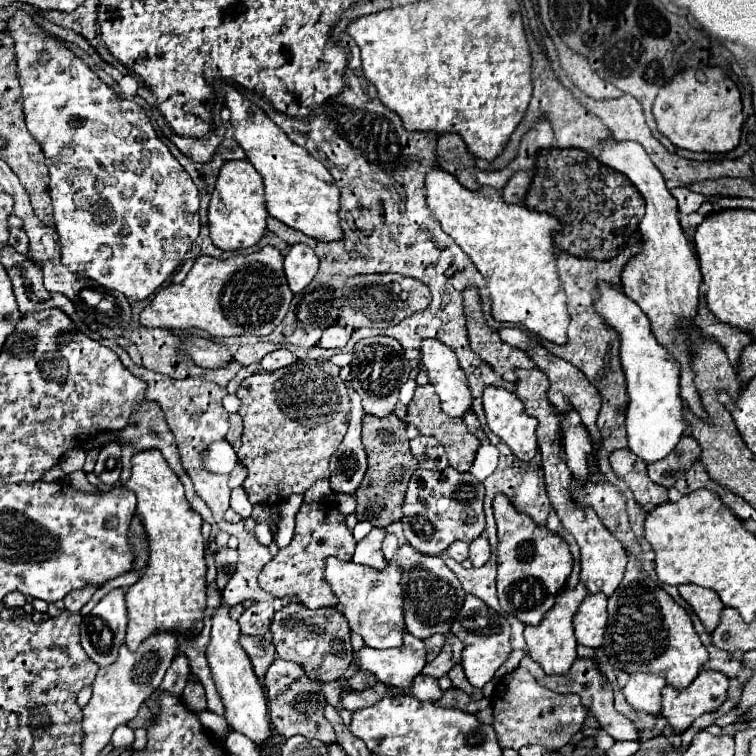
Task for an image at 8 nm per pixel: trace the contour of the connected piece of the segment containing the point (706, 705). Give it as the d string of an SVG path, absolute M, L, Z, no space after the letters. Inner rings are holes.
M702 669L684 691L666 685L662 691L662 715L676 733L682 733L696 717L720 709L726 701L728 685L730 683L724 673L710 669Z

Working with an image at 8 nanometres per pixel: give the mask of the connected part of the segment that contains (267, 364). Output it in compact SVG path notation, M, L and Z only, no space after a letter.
M278 349L278 351L268 353L268 355L260 361L260 365L262 365L264 371L272 373L272 371L276 371L276 369L282 369L282 367L294 363L294 361L296 361L296 357L294 357L288 349Z

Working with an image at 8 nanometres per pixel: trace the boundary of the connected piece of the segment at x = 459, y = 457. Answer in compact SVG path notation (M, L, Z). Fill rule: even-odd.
M430 383L424 385L424 387L420 387L420 385L416 387L414 399L408 403L408 419L406 421L408 421L408 425L414 425L422 435L432 435L444 445L450 467L454 467L460 473L466 473L472 467L476 451L480 447L480 441L478 441L476 435L472 435L466 429L466 423L462 419L452 419L442 411L440 399L438 399L438 395L436 395L436 391L434 391L434 387Z

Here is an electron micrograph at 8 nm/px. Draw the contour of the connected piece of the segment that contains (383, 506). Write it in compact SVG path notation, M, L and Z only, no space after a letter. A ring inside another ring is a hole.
M370 415L364 417L362 423L364 431L364 447L368 453L368 475L364 477L362 487L356 491L358 507L356 515L358 521L370 521L376 527L388 527L394 521L402 519L402 503L406 495L408 481L412 471L418 469L418 461L410 451L410 441L406 437L406 423L400 421L396 415L388 415L384 419L372 419Z

